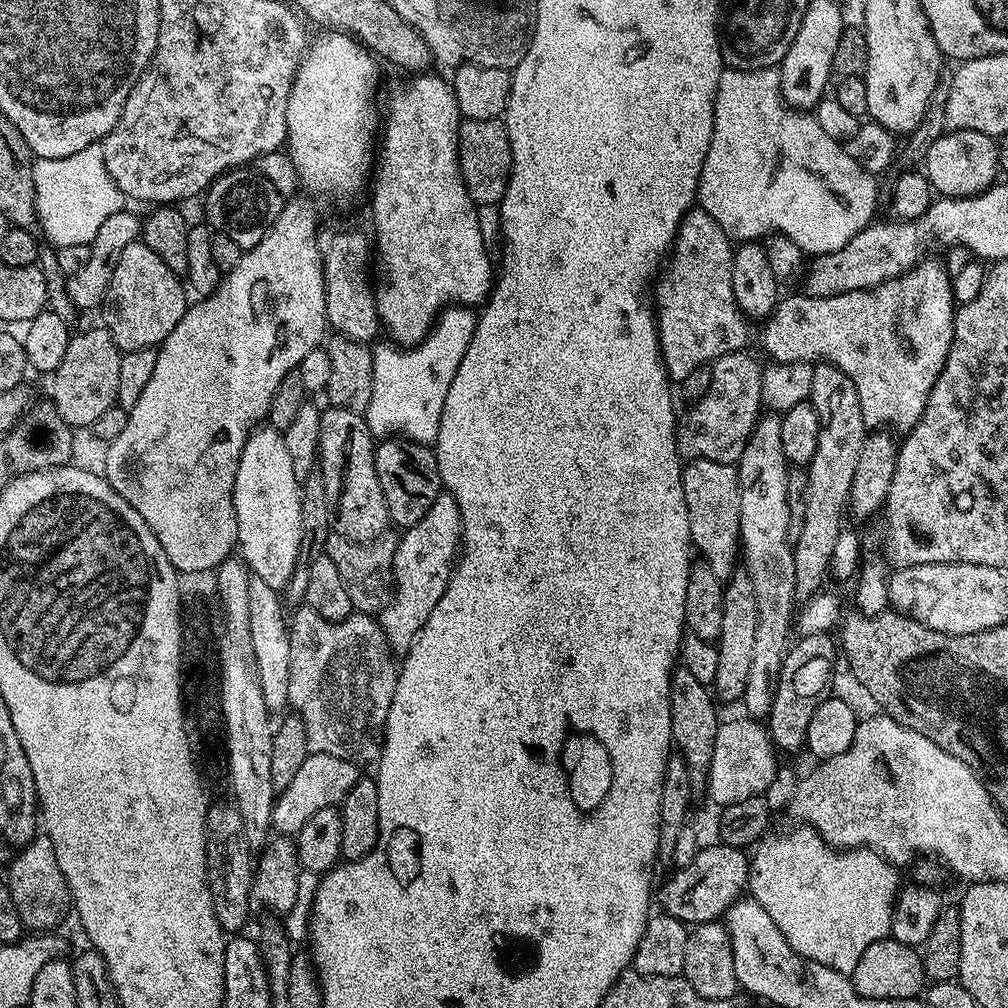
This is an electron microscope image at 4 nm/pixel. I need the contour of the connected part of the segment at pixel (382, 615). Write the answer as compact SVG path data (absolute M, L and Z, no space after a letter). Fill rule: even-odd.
M447 494L439 496L426 518L401 536L404 537L401 538L396 553L392 552L390 556L390 580L392 584L396 583L396 589L391 589L390 599L380 608L378 623L389 649L407 650L419 636L420 629L430 618L434 606L438 606L438 598L442 598L446 590L448 577L452 574L454 561L461 547L460 511L454 498Z

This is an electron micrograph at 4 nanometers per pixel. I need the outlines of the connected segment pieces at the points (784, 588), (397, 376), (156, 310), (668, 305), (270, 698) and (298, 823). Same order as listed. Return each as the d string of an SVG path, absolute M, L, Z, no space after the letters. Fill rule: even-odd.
M764 414L759 417L738 461L742 568L752 583L758 616L757 629L754 630L754 654L750 661L750 674L746 677L746 690L742 701L742 707L748 711L745 713L752 718L763 717L770 707L774 683L789 643L788 622L794 618L792 602L795 602L797 597L793 545L788 535L790 465L782 454L780 420L768 416Z
M468 306L445 308L432 331L411 349L412 360L403 356L400 353L403 351L391 343L373 351L372 393L366 413L373 437L388 438L391 432L401 432L416 444L435 445L438 426L442 422L442 410L446 406L446 394L450 394L450 382L454 382L454 374L458 374L458 366L476 329L472 312L473 309Z
M137 242L126 246L114 278L108 287L106 307L103 309L108 333L114 338L121 353L142 352L155 349L178 326L186 311L186 288L162 262L162 258L150 245ZM153 347L153 348L152 348Z
M699 206L693 207L672 241L663 269L664 277L662 272L654 284L654 319L660 338L662 363L669 381L681 382L698 367L711 365L725 352L741 347L740 342L749 325L734 298L733 255L733 241L720 229L718 222L714 222L714 218L710 218L710 214L703 212Z
M254 574L249 575L248 577L248 590L250 592L249 595L249 601L250 601L250 635L253 638L254 641L254 656L256 658L256 661L258 662L258 669L259 669L259 675L262 680L262 697L263 701L265 703L265 706L267 708L267 711L269 713L274 714L274 712L280 712L283 713L289 703L288 703L288 690L290 688L290 638L288 637L288 626L289 621L286 619L286 612L284 616L284 608L282 605L280 605L280 599L281 595L279 593L276 593L274 590L270 590L270 586L266 586L266 582L262 582L258 577L256 577Z
M311 753L306 762L302 762L298 774L294 774L294 782L290 782L290 786L286 786L286 790L275 799L271 825L279 835L295 837L302 830L302 826L306 826L306 822L310 822L310 818L318 814L318 810L343 805L350 790L361 779L360 772L361 769L348 760L334 758L330 754Z

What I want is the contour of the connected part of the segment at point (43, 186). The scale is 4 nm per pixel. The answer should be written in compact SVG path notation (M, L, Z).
M91 144L78 154L66 158L37 159L34 164L36 187L36 218L38 228L44 231L49 245L57 249L91 244L102 230L102 222L121 207L120 192L104 165L104 150L100 144Z

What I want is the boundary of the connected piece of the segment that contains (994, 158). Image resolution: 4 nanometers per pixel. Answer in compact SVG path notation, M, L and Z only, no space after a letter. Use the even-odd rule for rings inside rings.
M948 132L931 144L924 159L925 166L924 174L939 195L951 199L971 198L995 183L996 174L1000 172L999 149L989 137L977 132Z

